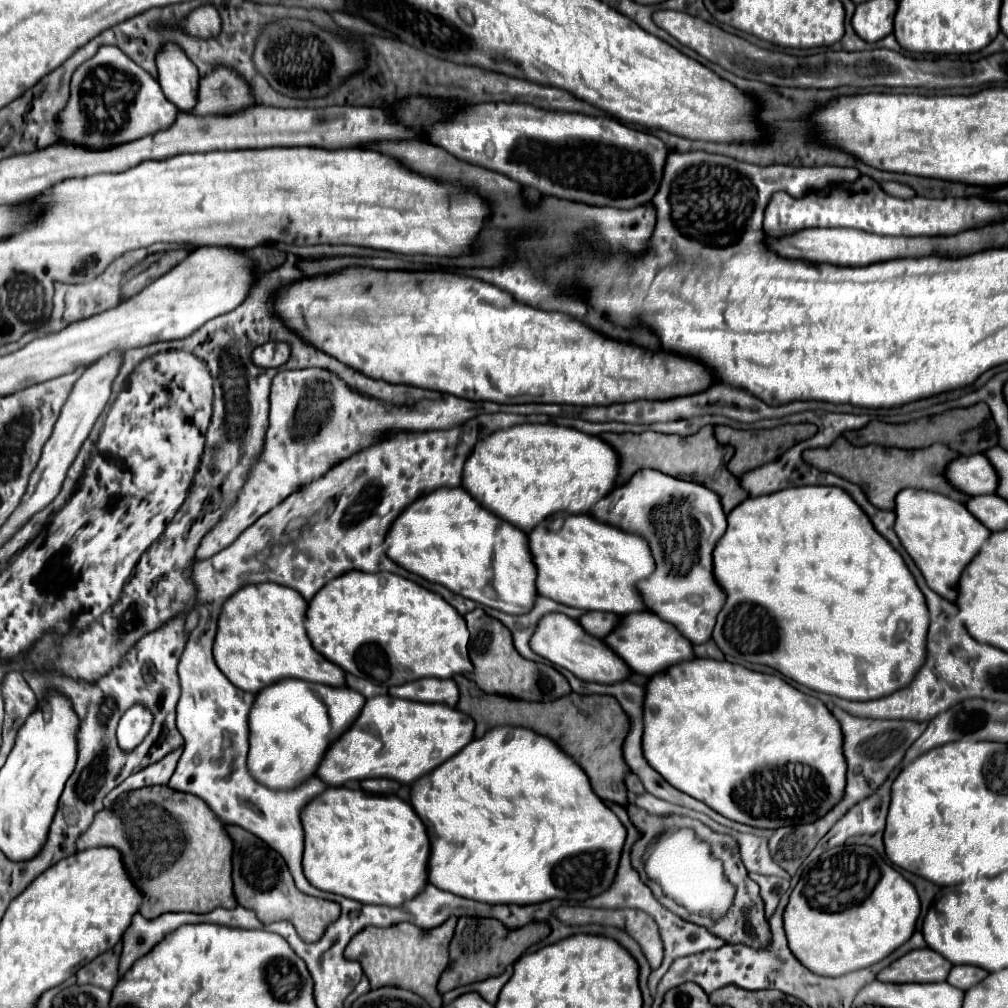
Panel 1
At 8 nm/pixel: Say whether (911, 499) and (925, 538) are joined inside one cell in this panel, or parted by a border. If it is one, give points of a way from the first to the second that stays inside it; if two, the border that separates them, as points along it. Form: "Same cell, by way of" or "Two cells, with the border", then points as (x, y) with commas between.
Same cell, by way of (906, 522), (926, 536)

